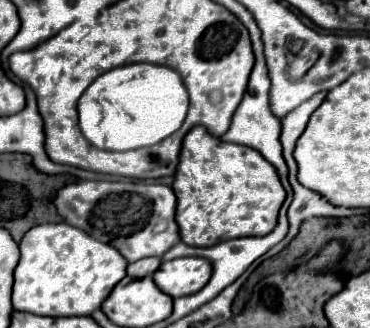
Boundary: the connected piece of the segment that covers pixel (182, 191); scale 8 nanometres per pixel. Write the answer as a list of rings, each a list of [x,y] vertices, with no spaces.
[[[193,127],[181,149],[173,191],[177,195],[175,221],[181,241],[191,247],[211,247],[227,239],[267,235],[277,225],[277,213],[285,201],[285,189],[277,171],[261,153],[245,145],[225,143],[205,127]]]

